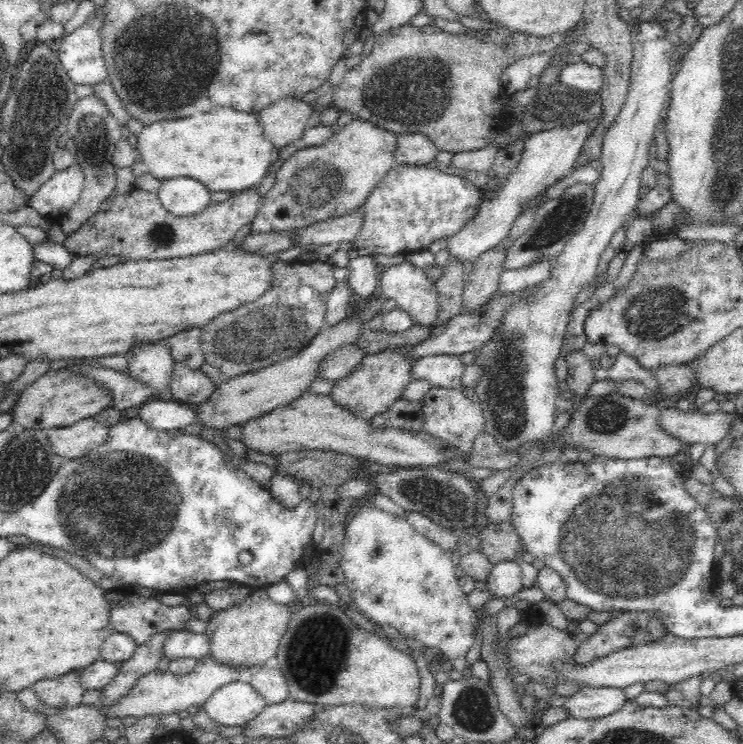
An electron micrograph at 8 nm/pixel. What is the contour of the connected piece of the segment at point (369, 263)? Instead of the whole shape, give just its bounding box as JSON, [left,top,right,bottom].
[346,252,379,299]

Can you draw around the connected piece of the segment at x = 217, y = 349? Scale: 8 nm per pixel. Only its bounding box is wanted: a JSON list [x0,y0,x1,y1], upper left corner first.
[201,262,336,379]

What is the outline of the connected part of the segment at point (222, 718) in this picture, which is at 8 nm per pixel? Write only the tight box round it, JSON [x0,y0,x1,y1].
[203,681,267,727]

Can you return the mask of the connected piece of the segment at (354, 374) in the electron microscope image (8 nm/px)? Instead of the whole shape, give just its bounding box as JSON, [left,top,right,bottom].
[330,347,414,421]

